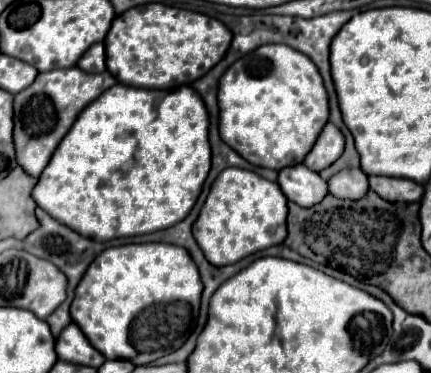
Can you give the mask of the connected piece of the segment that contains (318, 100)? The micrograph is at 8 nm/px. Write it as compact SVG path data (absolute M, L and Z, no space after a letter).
M265 44L235 60L219 80L217 100L221 138L251 164L273 170L303 162L303 156L311 150L311 144L315 144L329 116L329 100L319 70L307 56L303 56L303 52L285 44Z

